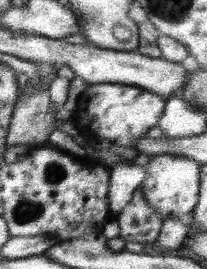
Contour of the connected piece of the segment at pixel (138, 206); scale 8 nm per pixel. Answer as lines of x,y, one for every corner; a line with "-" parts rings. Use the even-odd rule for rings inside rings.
136,191
131,201
114,218
119,223
120,236
126,242
137,241
142,244
157,241
163,224
161,215
147,203
141,191

